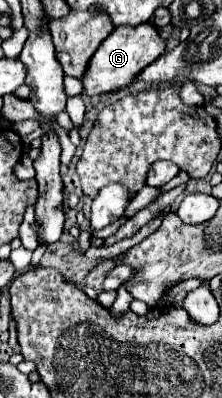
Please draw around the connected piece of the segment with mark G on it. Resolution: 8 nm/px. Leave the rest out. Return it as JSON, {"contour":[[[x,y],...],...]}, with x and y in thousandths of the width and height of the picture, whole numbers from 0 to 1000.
{"contour":[[[653,55],[635,65],[536,65],[518,70],[437,121],[428,141],[410,146],[410,161],[392,171],[392,186],[374,191],[374,216],[401,241],[500,231],[536,216],[572,216],[599,206],[599,196],[671,166],[698,146],[716,146],[743,126],[743,95],[725,95],[716,75],[680,65],[680,55]]]}

